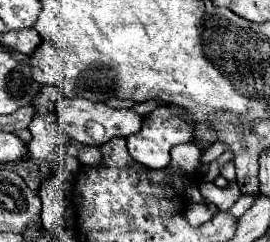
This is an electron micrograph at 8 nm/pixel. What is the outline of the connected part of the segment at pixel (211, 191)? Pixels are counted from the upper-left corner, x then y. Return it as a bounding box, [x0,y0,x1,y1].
[200,181,240,212]

